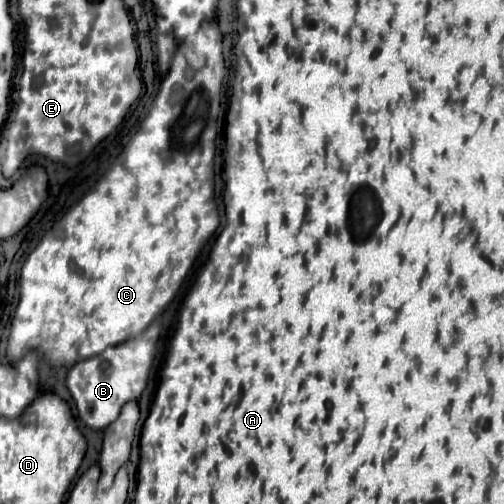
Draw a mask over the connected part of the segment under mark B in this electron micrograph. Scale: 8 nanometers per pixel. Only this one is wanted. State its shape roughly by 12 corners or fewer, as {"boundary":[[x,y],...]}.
{"boundary":[[161,318],[75,364],[65,384],[103,430],[147,386]]}

